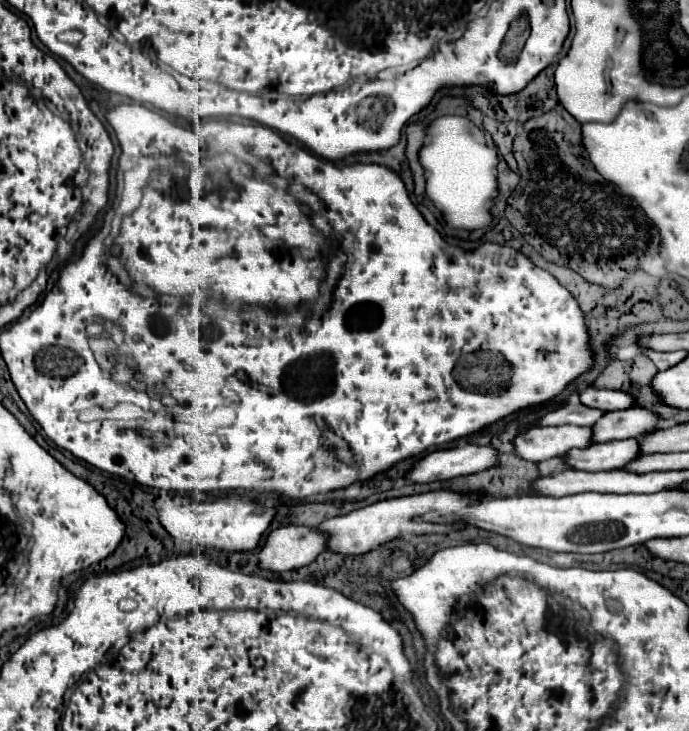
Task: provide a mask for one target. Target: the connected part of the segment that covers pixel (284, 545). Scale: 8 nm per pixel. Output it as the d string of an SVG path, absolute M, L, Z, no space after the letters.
M280 527L268 535L262 551L258 553L260 569L272 573L300 569L322 553L324 541L326 539L310 527Z

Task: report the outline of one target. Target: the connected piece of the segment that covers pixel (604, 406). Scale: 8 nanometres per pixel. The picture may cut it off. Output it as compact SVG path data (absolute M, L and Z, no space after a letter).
M588 387L580 393L580 401L588 407L596 407L602 411L622 411L622 409L632 409L636 407L636 397L630 393L614 391L614 389L598 389L598 387Z

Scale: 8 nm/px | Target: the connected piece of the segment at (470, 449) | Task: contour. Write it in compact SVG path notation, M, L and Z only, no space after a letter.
M464 445L452 449L438 449L426 455L422 461L418 461L416 467L408 473L408 479L414 483L446 481L492 469L498 463L500 463L500 453L492 447Z

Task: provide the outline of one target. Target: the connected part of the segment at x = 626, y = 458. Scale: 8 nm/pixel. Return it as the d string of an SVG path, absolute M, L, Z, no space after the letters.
M624 439L610 443L594 443L588 449L570 451L564 459L568 465L580 471L614 471L624 469L634 459L642 457L640 439Z

